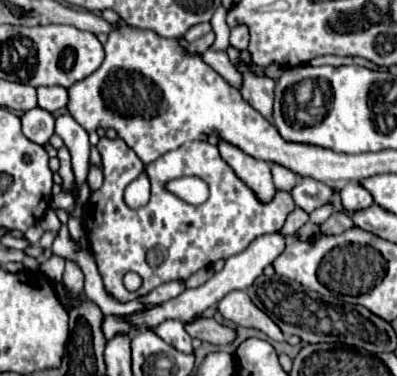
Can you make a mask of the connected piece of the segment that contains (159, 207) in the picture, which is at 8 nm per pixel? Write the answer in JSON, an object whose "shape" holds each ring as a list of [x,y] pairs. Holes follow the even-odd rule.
{"shape":[[[101,138],[97,150],[101,154],[105,180],[99,190],[91,192],[83,208],[83,226],[103,278],[103,286],[117,302],[141,298],[163,282],[187,280],[197,270],[215,264],[219,258],[227,260],[229,256],[239,254],[257,236],[279,232],[287,216],[295,210],[291,194],[283,190],[277,190],[273,200],[263,204],[255,192],[251,192],[251,188],[247,188],[231,168],[227,168],[217,146],[203,140],[187,142],[183,148],[163,154],[149,166],[145,166],[121,138]],[[141,170],[145,170],[151,180],[151,198],[141,208],[129,208],[123,200],[123,192],[141,174]],[[183,176],[199,176],[209,184],[211,194],[203,204],[187,204],[165,188],[169,180]],[[153,250],[159,250],[161,254],[161,262],[157,266],[151,266],[155,260],[149,260],[149,252]],[[125,272],[137,272],[143,278],[143,286],[135,294],[129,294],[123,286]]]}

